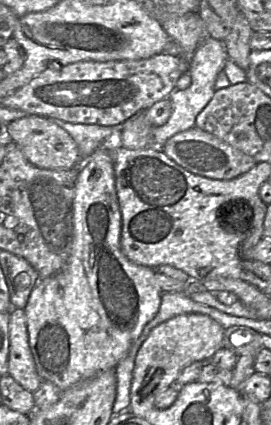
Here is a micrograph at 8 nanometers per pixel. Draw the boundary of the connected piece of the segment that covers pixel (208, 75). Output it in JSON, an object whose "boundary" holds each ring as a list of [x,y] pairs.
{"boundary":[[[205,37],[201,40],[189,64],[188,73],[191,76],[191,84],[184,90],[174,90],[168,97],[172,103],[171,115],[165,124],[159,127],[153,127],[153,146],[151,147],[162,148],[166,141],[173,135],[195,126],[197,115],[209,103],[215,93],[217,75],[224,70],[227,60],[228,54],[224,41],[210,37]]]}

